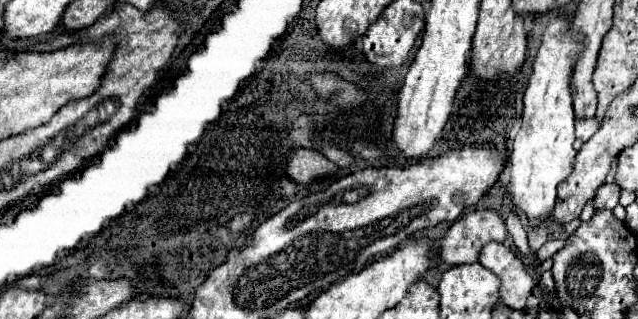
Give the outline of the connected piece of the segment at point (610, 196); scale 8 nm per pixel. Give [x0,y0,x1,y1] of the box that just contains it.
[595,183,621,209]

